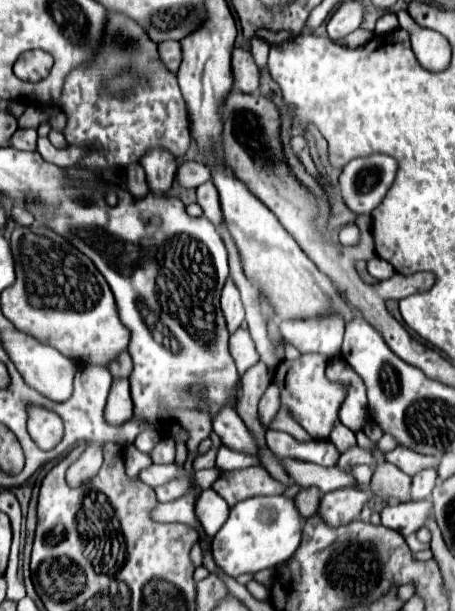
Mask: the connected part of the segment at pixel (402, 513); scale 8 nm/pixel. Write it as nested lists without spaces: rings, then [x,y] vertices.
[[[426,499],[426,501],[386,505],[380,515],[386,527],[408,537],[410,533],[416,533],[420,527],[424,527],[424,521],[428,521],[428,517],[432,515],[432,503]]]

